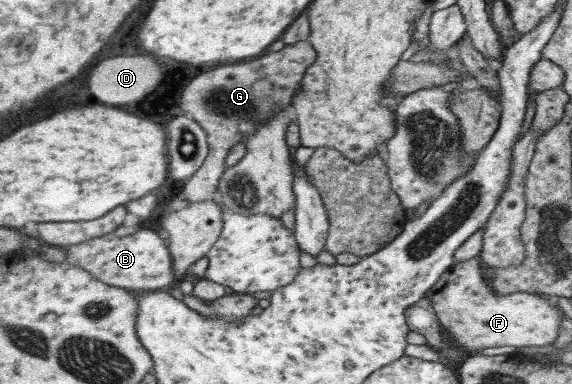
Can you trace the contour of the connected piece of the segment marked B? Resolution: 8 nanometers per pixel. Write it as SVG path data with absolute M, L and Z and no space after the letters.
M142 229L125 237L116 237L112 232L100 238L61 248L67 263L89 271L104 283L127 288L134 294L178 284L168 240L151 229Z

